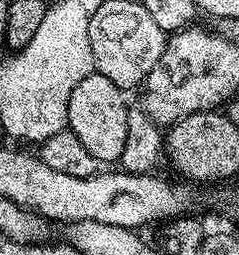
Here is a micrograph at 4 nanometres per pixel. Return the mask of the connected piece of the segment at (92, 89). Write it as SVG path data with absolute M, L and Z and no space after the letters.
M97 72L84 76L84 80L80 80L76 88L72 88L72 96L68 96L67 127L99 164L118 164L122 161L124 144L128 137L128 112L131 109L126 98L127 91L112 84L108 76Z

